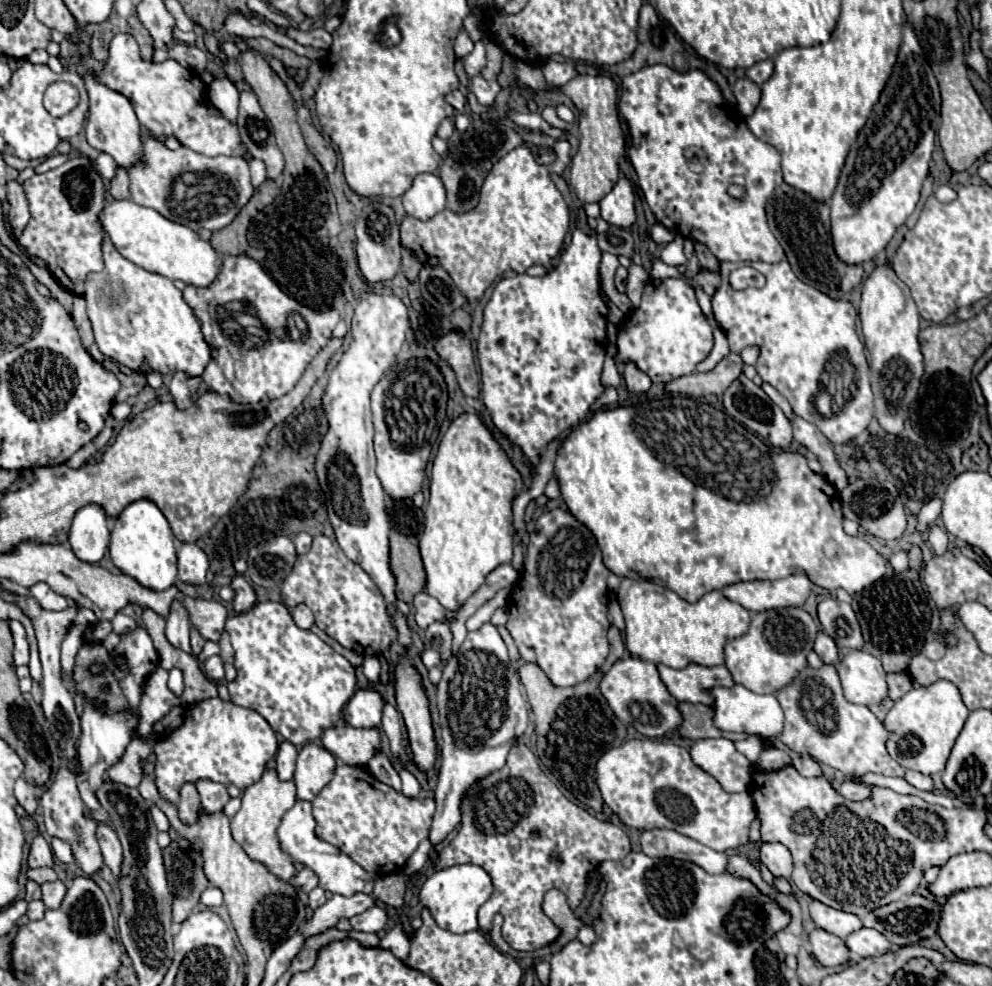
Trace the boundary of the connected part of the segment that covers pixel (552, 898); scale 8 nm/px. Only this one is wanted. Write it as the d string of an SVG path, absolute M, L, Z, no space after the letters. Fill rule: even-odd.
M551 889L545 895L543 911L561 929L561 935L551 945L547 945L545 949L527 953L527 957L531 957L531 959L545 959L547 955L553 955L553 953L561 951L569 941L573 941L577 937L577 931L583 927L583 921L579 917L575 917L575 913L571 911L571 907L567 903L567 897L557 889Z

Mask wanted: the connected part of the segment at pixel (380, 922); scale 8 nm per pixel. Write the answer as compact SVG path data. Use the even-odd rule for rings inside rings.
M371 907L367 911L363 911L361 915L351 917L351 925L355 931L367 931L367 933L377 933L385 927L387 923L387 909L385 907Z

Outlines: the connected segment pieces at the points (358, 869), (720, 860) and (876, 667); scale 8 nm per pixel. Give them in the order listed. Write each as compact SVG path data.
M297 801L281 819L281 825L277 829L279 833L279 841L281 841L281 849L285 853L289 853L289 857L297 863L307 865L309 869L313 869L319 877L319 887L331 893L339 893L339 895L351 895L351 893L373 893L373 873L365 871L359 863L355 863L349 855L341 853L337 847L319 841L315 837L315 819L311 815L311 801Z
M649 829L641 835L643 853L649 857L671 857L681 861L691 861L711 875L727 871L727 853L719 853L695 839L683 837L681 833L669 829Z
M851 651L837 663L837 673L847 701L857 705L881 703L887 697L885 671L881 661L867 651Z

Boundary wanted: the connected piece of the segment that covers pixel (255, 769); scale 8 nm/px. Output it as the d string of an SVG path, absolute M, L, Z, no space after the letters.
M219 697L215 699L205 699L185 711L185 721L179 729L169 733L167 737L159 739L155 743L155 753L157 753L157 787L161 795L173 803L179 799L179 789L185 781L197 781L197 779L211 779L211 781L223 781L225 785L235 783L239 789L245 789L259 781L271 759L277 755L279 743L275 737L275 731L267 725L267 721L255 713L253 709L245 709L233 703L225 703Z

